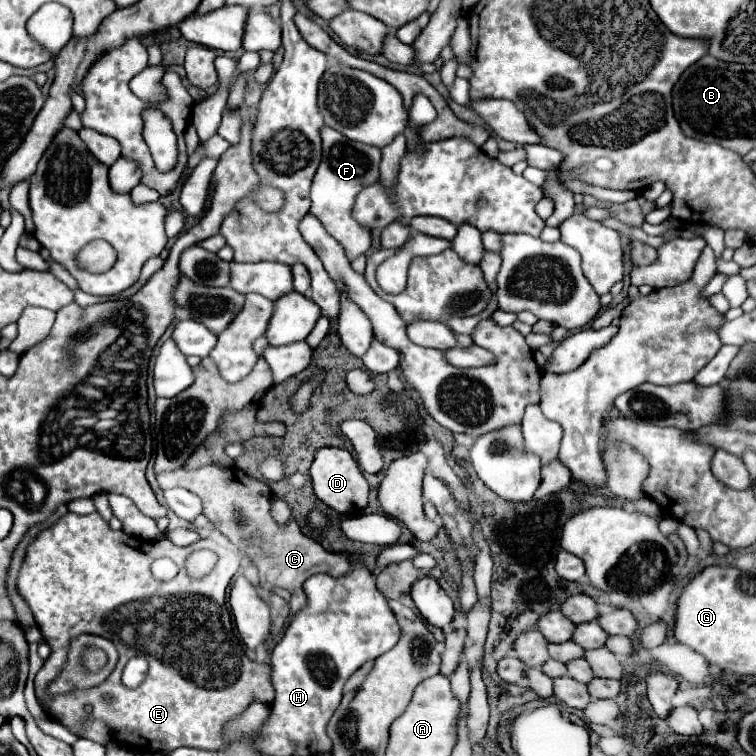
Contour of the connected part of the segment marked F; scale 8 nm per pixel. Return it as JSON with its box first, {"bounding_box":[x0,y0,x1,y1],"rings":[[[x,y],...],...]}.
{"bounding_box":[309,126,381,260],"rings":[[[329,126],[321,130],[321,138],[323,138],[323,160],[313,178],[309,214],[313,214],[323,224],[323,228],[345,248],[347,258],[355,260],[357,256],[365,254],[371,248],[371,230],[355,222],[355,218],[351,216],[351,210],[353,210],[357,194],[363,188],[379,182],[381,150],[375,146],[349,142],[339,132],[331,130]]]}

